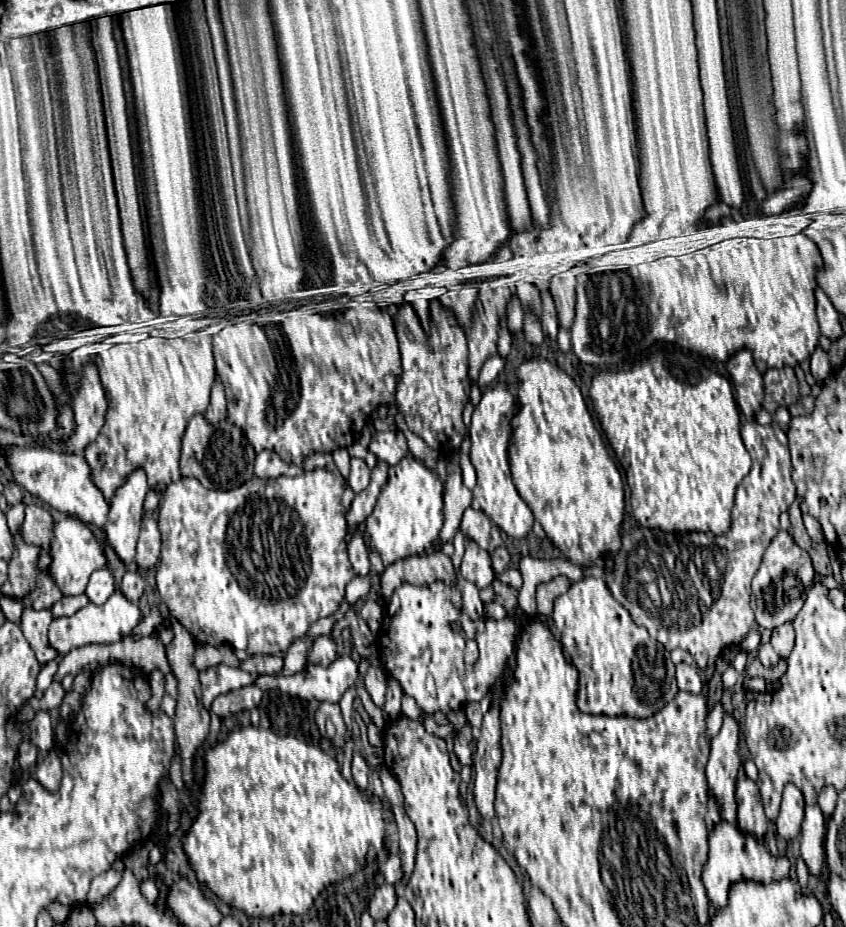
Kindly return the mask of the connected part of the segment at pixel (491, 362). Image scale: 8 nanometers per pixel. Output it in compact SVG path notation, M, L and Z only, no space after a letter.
M495 354L495 356L491 356L485 364L483 364L483 368L481 368L481 374L479 374L479 380L477 380L477 384L479 384L479 388L483 390L483 388L487 388L495 378L497 378L497 374L501 372L501 368L503 368L503 358L499 356L499 354Z

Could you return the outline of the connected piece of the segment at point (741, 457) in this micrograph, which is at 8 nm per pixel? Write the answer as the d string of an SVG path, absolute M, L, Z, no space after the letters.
M665 342L629 370L595 374L589 396L601 428L625 470L633 516L641 526L661 528L663 532L727 532L735 490L751 470L751 456L739 434L741 416L733 388L723 376L705 368L695 354Z

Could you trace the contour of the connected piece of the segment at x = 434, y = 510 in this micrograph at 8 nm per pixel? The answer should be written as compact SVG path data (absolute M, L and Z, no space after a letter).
M411 454L403 462L389 468L389 480L381 490L373 514L365 520L369 546L375 548L385 566L397 560L423 554L439 536L443 526L443 482L415 460Z

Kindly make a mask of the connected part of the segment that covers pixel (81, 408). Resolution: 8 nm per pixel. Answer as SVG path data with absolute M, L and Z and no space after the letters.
M89 360L83 366L83 376L75 398L73 398L73 412L75 412L77 428L73 436L67 440L67 448L69 452L77 454L77 452L83 452L85 446L97 438L105 422L105 412L109 404L105 388L101 384L99 368L93 360Z

